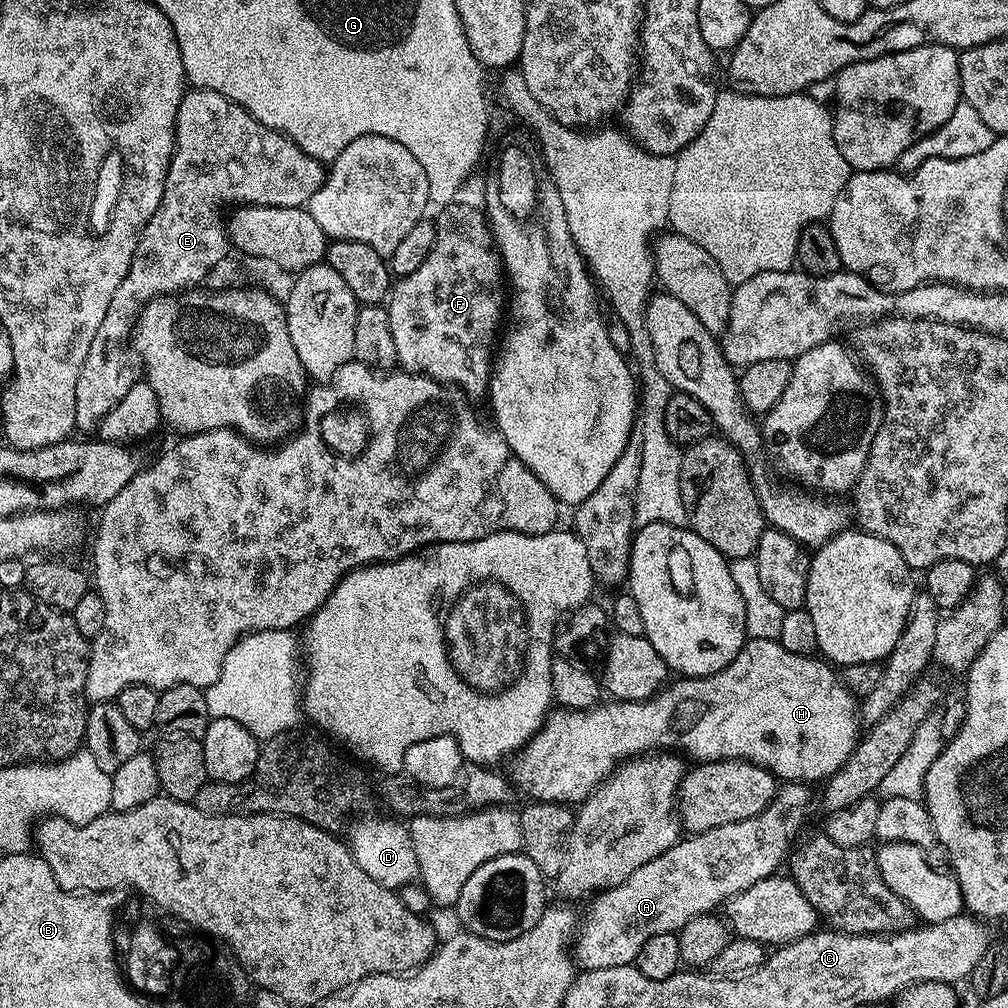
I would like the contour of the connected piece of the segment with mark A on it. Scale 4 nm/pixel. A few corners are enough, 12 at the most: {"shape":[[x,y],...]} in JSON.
{"shape":[[777,787],[762,814],[685,835],[591,901],[584,970],[631,964],[777,875],[808,812]]}

